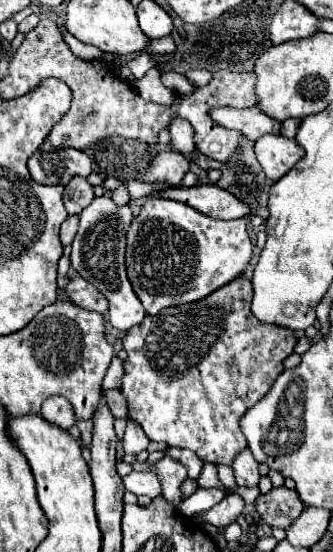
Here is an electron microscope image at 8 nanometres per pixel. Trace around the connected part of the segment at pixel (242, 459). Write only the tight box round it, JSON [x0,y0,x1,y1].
[232,450,260,486]

